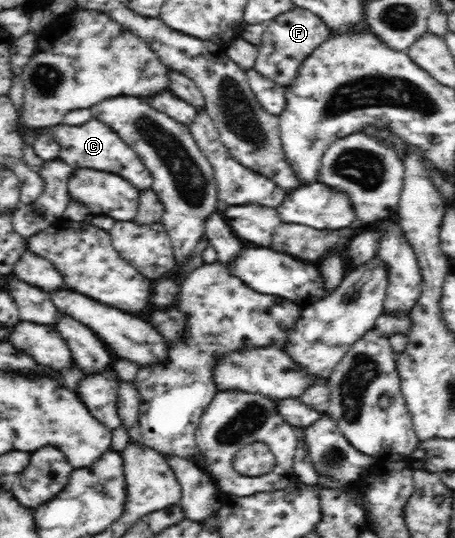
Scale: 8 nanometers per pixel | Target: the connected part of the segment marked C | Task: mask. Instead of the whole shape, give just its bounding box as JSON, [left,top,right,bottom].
[44,119,152,189]

